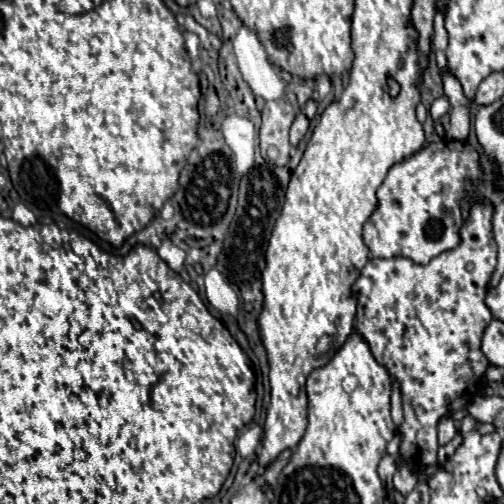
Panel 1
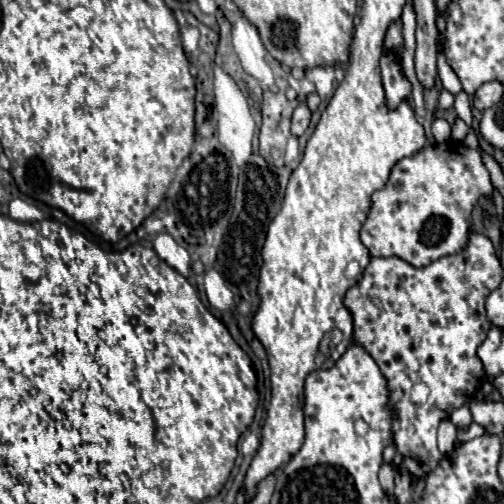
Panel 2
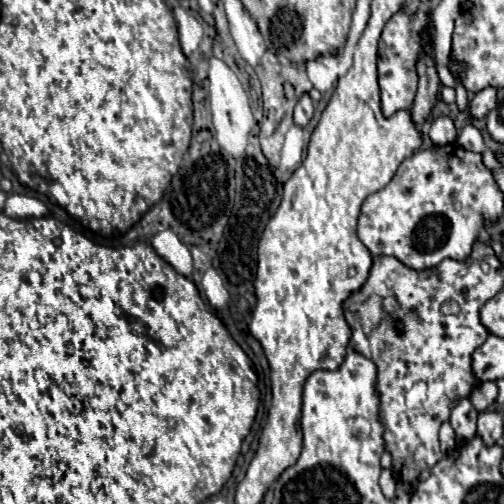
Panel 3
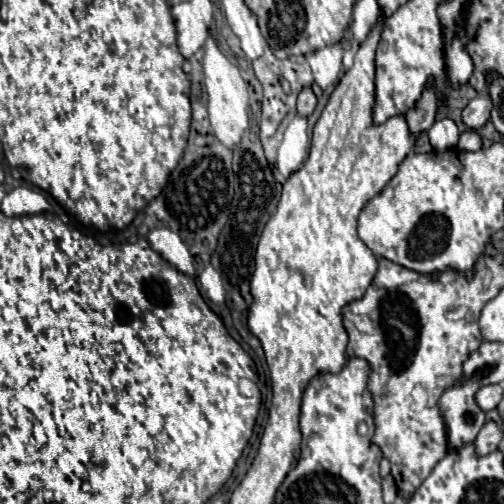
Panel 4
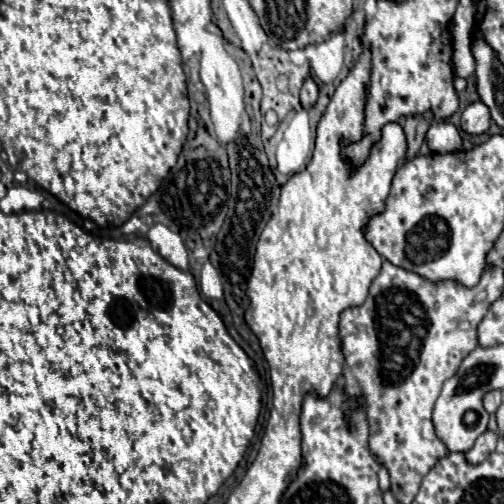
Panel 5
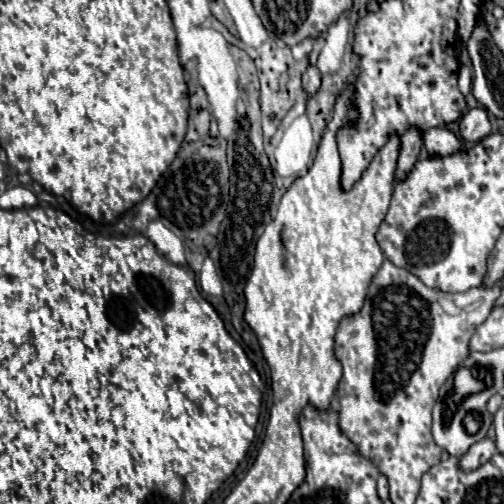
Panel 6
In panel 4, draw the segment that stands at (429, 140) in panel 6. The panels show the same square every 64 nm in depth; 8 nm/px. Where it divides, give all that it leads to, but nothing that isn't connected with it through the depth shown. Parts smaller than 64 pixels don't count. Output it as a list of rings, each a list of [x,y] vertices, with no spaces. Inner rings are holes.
[[[438,118],[428,130],[428,138],[434,150],[444,152],[444,150],[458,146],[460,132],[458,132],[458,126],[450,118]]]

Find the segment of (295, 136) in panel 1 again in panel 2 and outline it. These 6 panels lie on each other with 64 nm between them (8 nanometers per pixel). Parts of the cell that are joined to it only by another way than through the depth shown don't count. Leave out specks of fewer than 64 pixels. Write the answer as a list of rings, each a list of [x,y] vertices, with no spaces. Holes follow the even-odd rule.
[[[306,102],[298,104],[298,108],[294,110],[294,116],[292,116],[292,134],[302,136],[304,130],[308,128],[308,124],[310,124],[310,116],[312,116],[312,112],[306,106]]]

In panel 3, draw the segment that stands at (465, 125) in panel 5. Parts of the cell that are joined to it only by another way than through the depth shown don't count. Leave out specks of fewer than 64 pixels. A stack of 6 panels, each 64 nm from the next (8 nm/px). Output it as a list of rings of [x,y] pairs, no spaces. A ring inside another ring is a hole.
[[[484,88],[476,92],[474,100],[468,104],[468,114],[470,118],[482,120],[494,106],[496,106],[496,88]]]

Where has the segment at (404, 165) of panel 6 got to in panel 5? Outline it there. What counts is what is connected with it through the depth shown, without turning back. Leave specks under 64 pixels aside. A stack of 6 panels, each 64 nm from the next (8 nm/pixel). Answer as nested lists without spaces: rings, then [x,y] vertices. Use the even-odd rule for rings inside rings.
[[[430,114],[416,116],[416,118],[414,116],[412,118],[406,118],[406,122],[404,122],[404,134],[406,134],[406,142],[408,142],[408,152],[406,152],[406,158],[408,160],[418,154],[418,150],[420,150],[420,146],[424,142],[426,130],[432,124],[430,118],[432,118]]]

